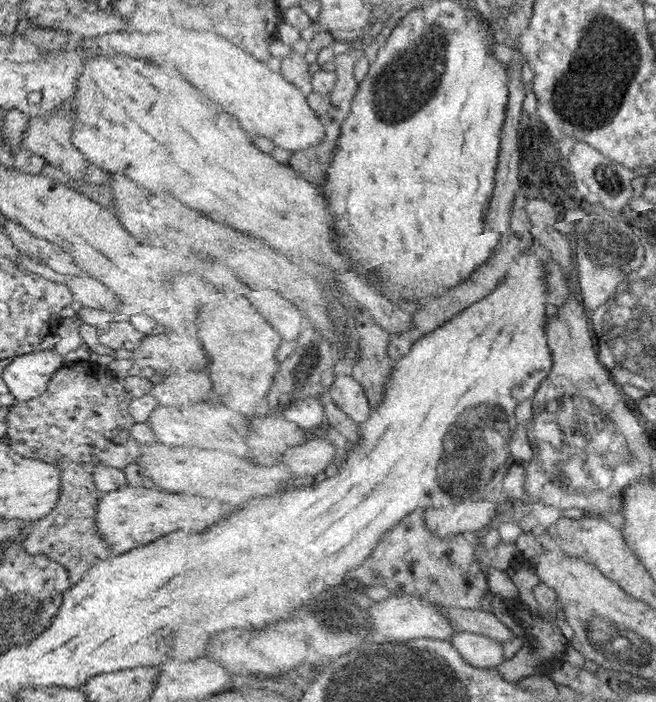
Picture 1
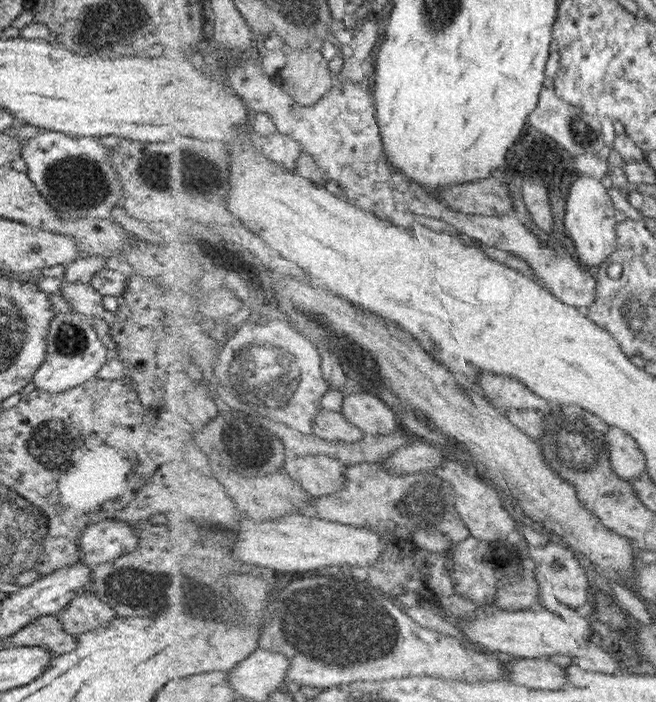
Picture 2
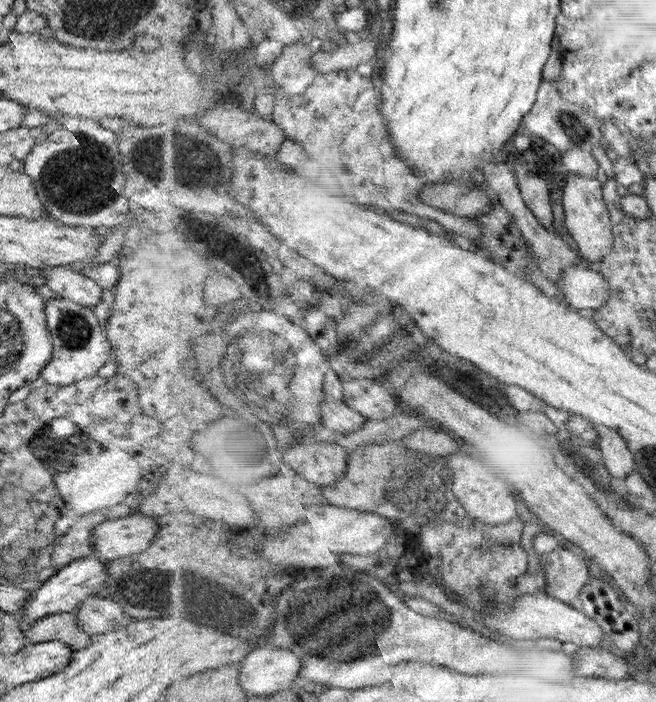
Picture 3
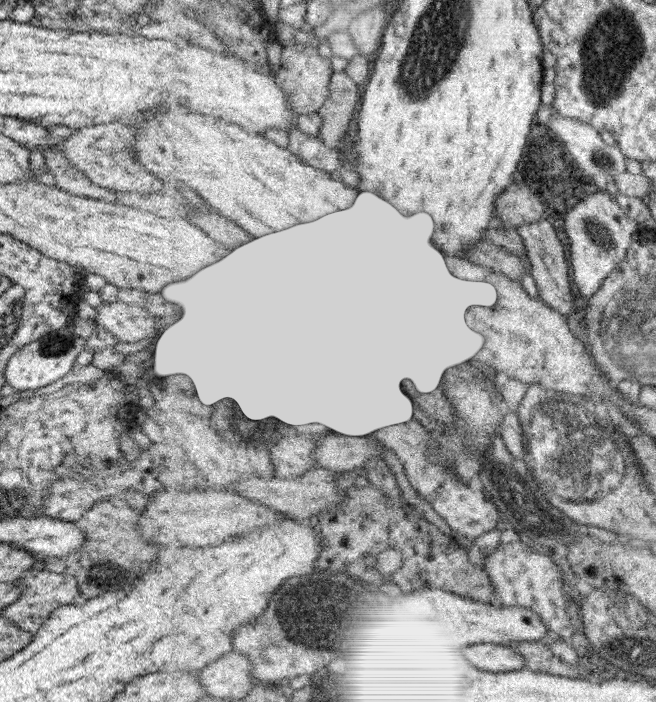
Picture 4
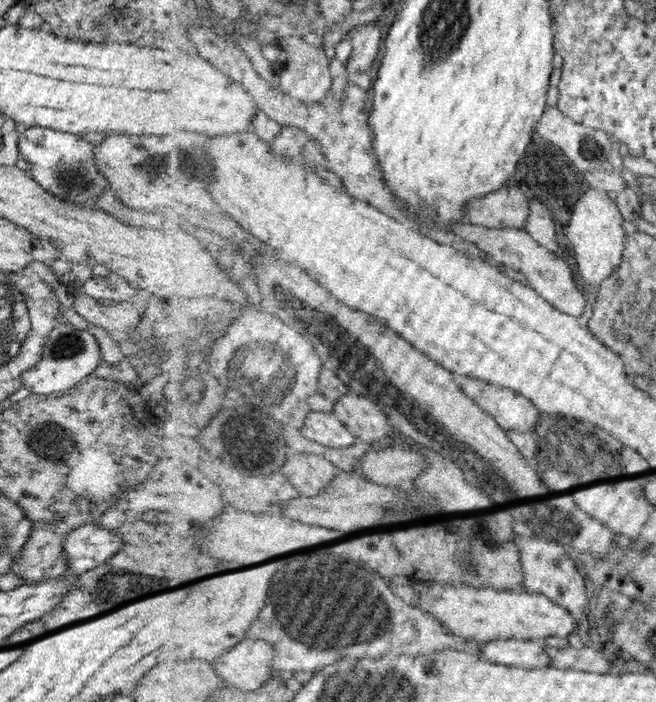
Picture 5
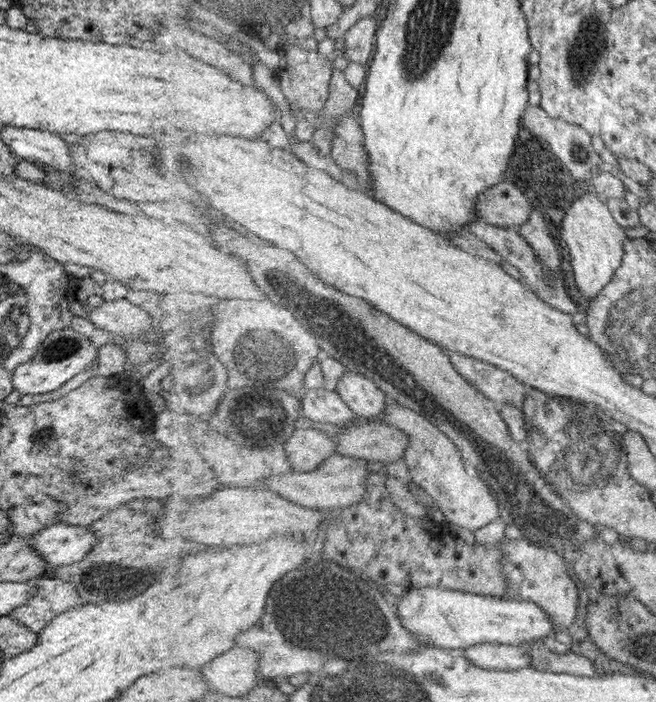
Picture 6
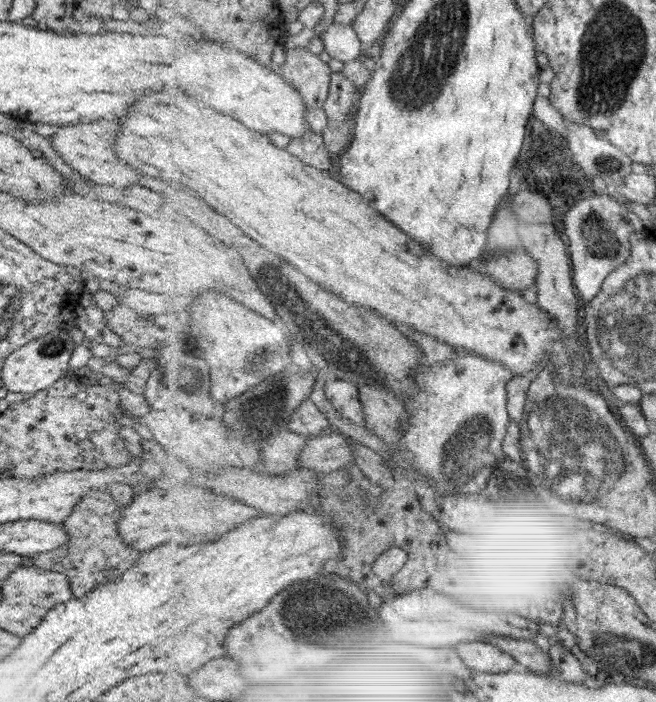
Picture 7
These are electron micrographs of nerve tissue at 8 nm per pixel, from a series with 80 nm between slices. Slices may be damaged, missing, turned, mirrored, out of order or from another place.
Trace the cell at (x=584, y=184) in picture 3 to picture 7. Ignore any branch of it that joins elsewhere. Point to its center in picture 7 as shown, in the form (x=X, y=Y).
(x=600, y=230)

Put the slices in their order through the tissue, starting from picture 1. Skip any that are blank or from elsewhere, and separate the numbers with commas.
1, 7, 4, 6, 5, 2, 3

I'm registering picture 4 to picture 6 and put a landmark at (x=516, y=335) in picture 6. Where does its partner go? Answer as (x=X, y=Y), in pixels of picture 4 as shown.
(x=515, y=338)

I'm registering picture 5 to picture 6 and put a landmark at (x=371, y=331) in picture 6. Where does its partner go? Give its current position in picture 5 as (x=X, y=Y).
(x=369, y=350)

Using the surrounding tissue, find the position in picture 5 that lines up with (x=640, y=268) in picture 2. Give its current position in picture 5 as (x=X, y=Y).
(x=644, y=279)

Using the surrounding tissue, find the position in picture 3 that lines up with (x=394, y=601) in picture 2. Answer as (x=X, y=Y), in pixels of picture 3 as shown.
(x=387, y=586)

